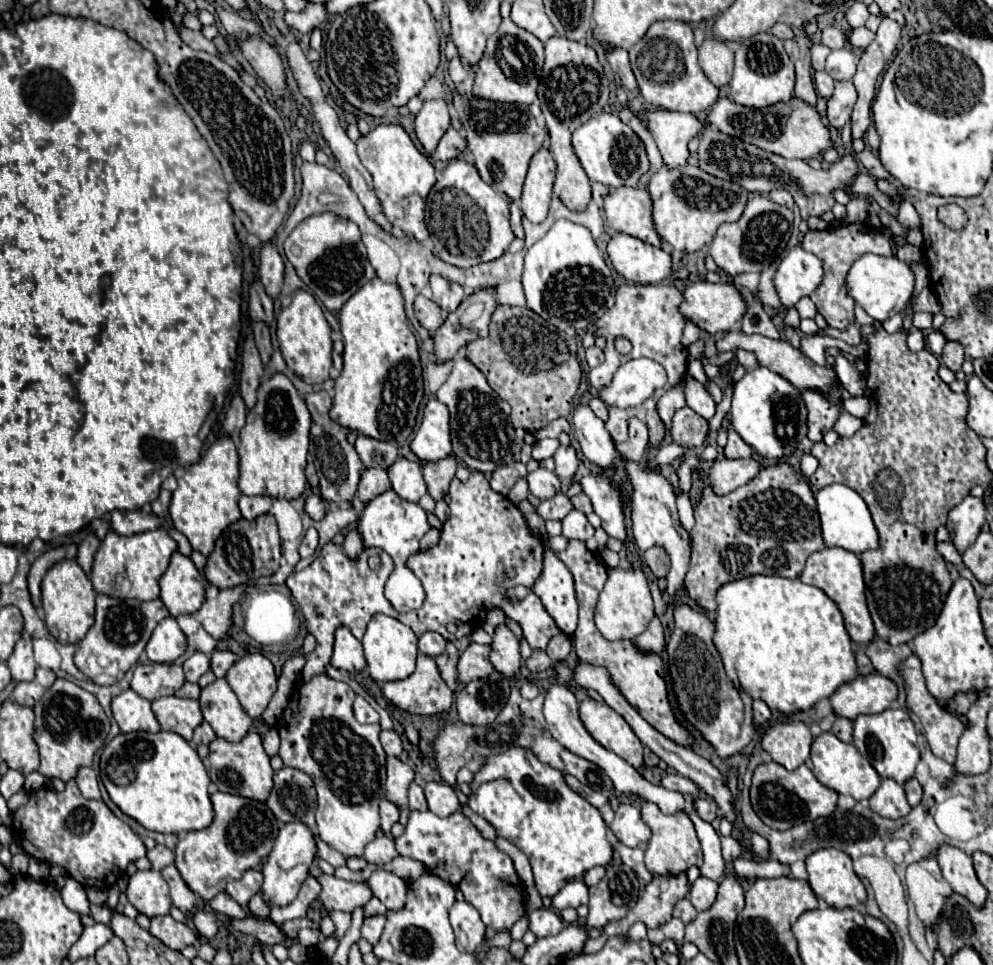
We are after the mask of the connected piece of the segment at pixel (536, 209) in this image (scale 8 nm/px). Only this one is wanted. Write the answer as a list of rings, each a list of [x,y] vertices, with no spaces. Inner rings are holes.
[[[540,148],[530,162],[528,176],[524,182],[524,192],[520,198],[520,208],[532,224],[544,222],[544,218],[548,216],[554,174],[556,174],[556,164],[552,154],[546,148]]]

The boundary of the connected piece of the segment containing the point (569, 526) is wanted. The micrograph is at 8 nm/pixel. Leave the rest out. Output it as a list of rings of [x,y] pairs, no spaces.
[[[570,510],[562,520],[562,536],[574,538],[574,540],[588,540],[594,534],[594,528],[590,526],[588,518],[580,510]]]

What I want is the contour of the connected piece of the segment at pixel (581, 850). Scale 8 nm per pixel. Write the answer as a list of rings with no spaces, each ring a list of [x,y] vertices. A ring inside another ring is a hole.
[[[512,746],[506,752],[486,758],[474,776],[484,776],[484,782],[468,796],[468,806],[494,826],[496,836],[508,838],[514,846],[520,846],[520,850],[528,854],[528,860],[532,862],[534,884],[542,896],[554,896],[570,880],[582,880],[590,868],[610,864],[612,846],[608,842],[608,826],[602,820],[600,810],[566,784],[562,770],[540,762],[530,750]]]

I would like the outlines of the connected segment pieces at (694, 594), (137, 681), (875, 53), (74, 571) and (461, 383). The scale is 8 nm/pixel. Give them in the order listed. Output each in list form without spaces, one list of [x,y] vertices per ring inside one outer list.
[[[790,464],[766,466],[752,478],[752,482],[736,488],[726,496],[716,496],[710,488],[704,488],[702,500],[696,506],[694,516],[696,516],[696,526],[692,528],[694,552],[684,586],[690,598],[708,612],[714,612],[718,608],[714,596],[720,586],[754,574],[798,578],[806,564],[806,558],[812,552],[824,550],[824,540],[820,534],[820,518],[812,488],[802,474],[792,470]]]
[[[138,664],[132,676],[130,688],[146,700],[172,696],[184,684],[184,672],[180,664]]]
[[[884,18],[876,30],[874,42],[866,48],[858,62],[858,70],[852,78],[856,90],[858,90],[858,100],[852,112],[852,140],[864,138],[864,132],[868,130],[872,122],[872,100],[876,92],[876,82],[884,66],[894,58],[896,44],[900,40],[900,26],[896,20]]]
[[[76,560],[56,562],[42,580],[42,610],[48,632],[62,644],[76,644],[92,626],[96,592]]]
[[[454,360],[452,372],[436,392],[436,398],[450,410],[452,454],[462,460],[470,470],[490,474],[492,470],[514,462],[514,428],[510,424],[510,406],[494,394],[484,374],[470,360]]]

